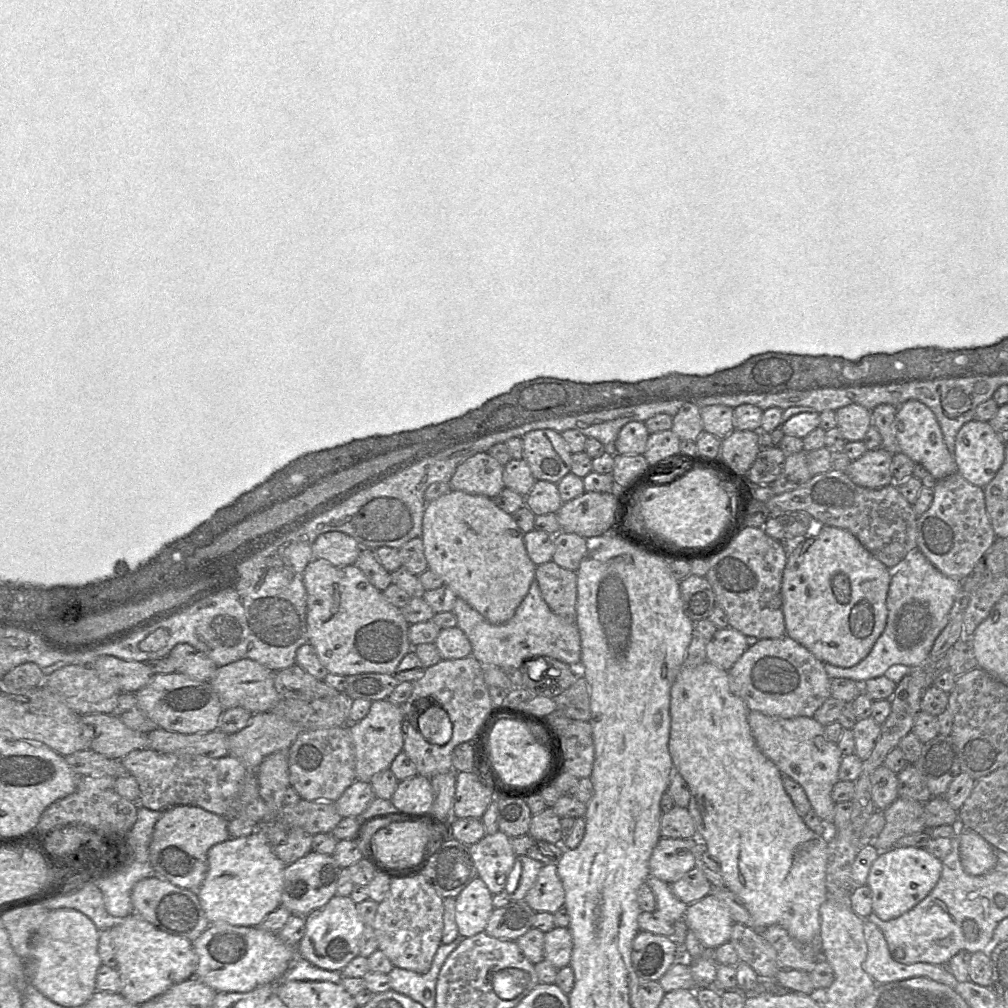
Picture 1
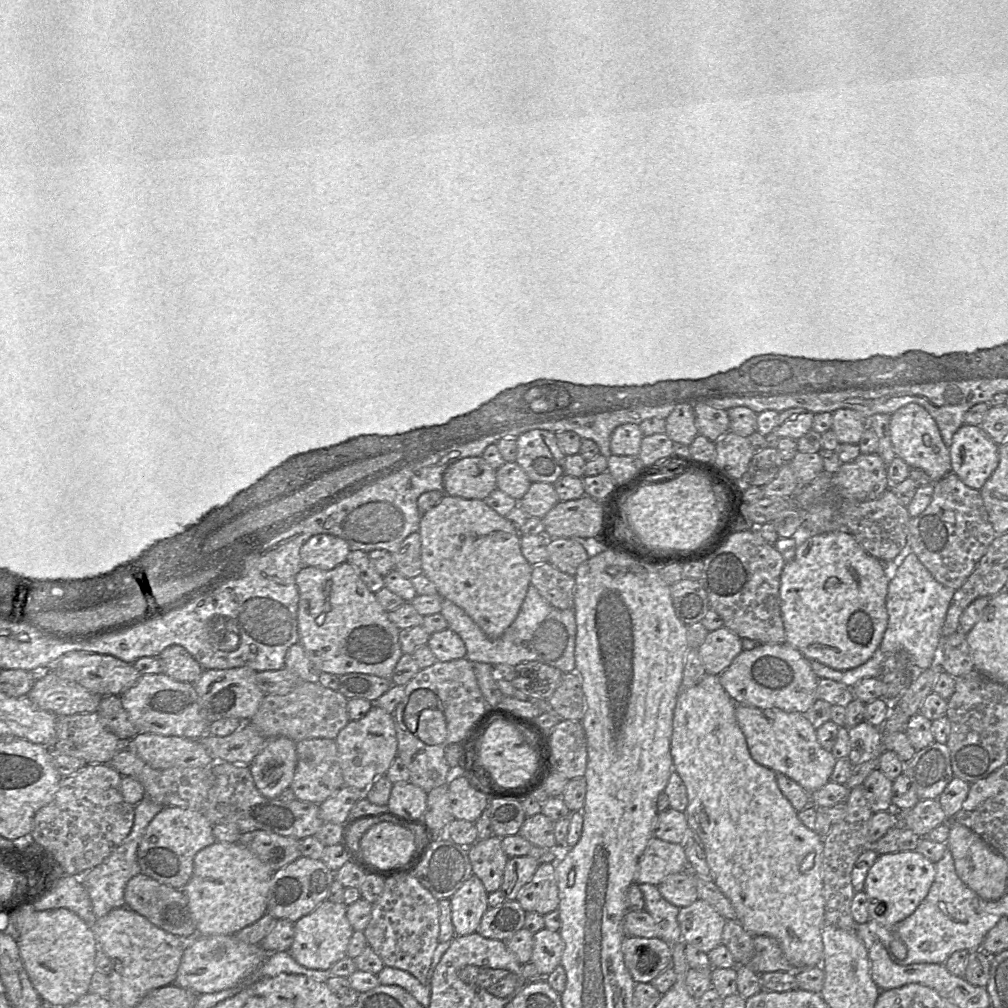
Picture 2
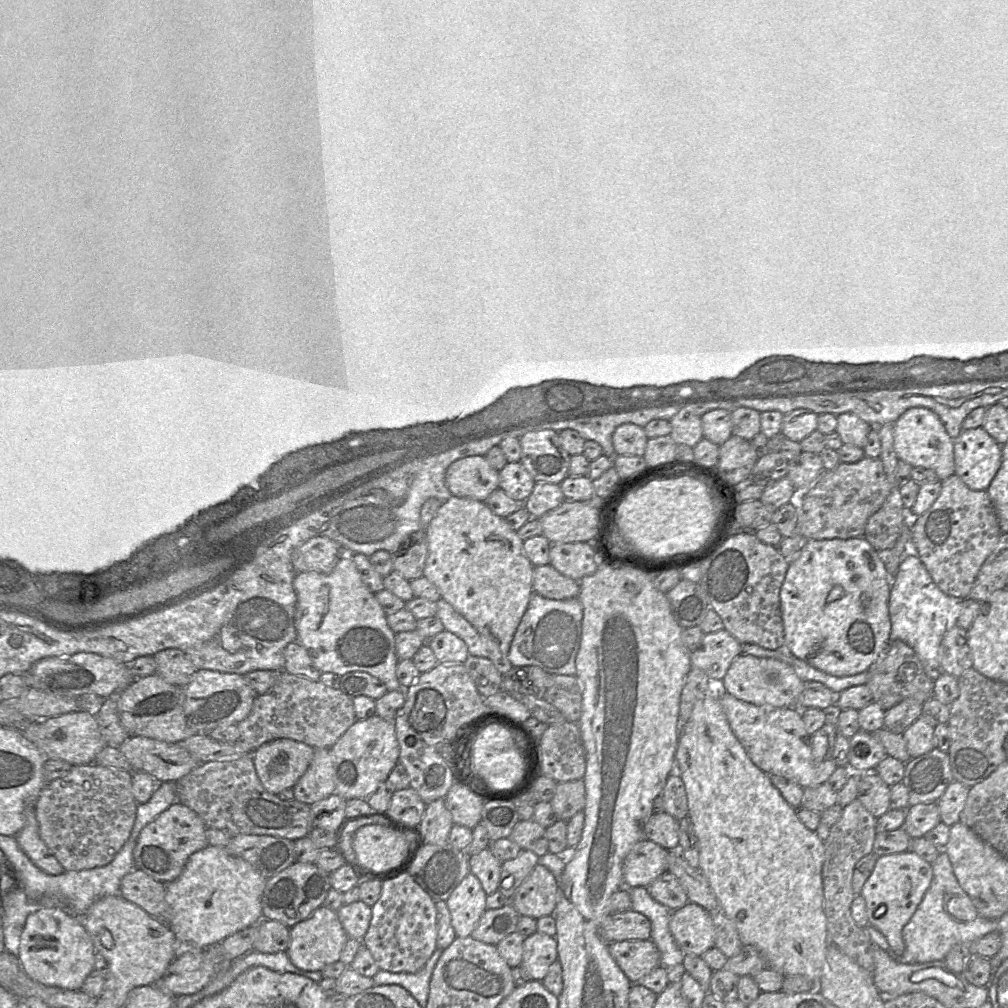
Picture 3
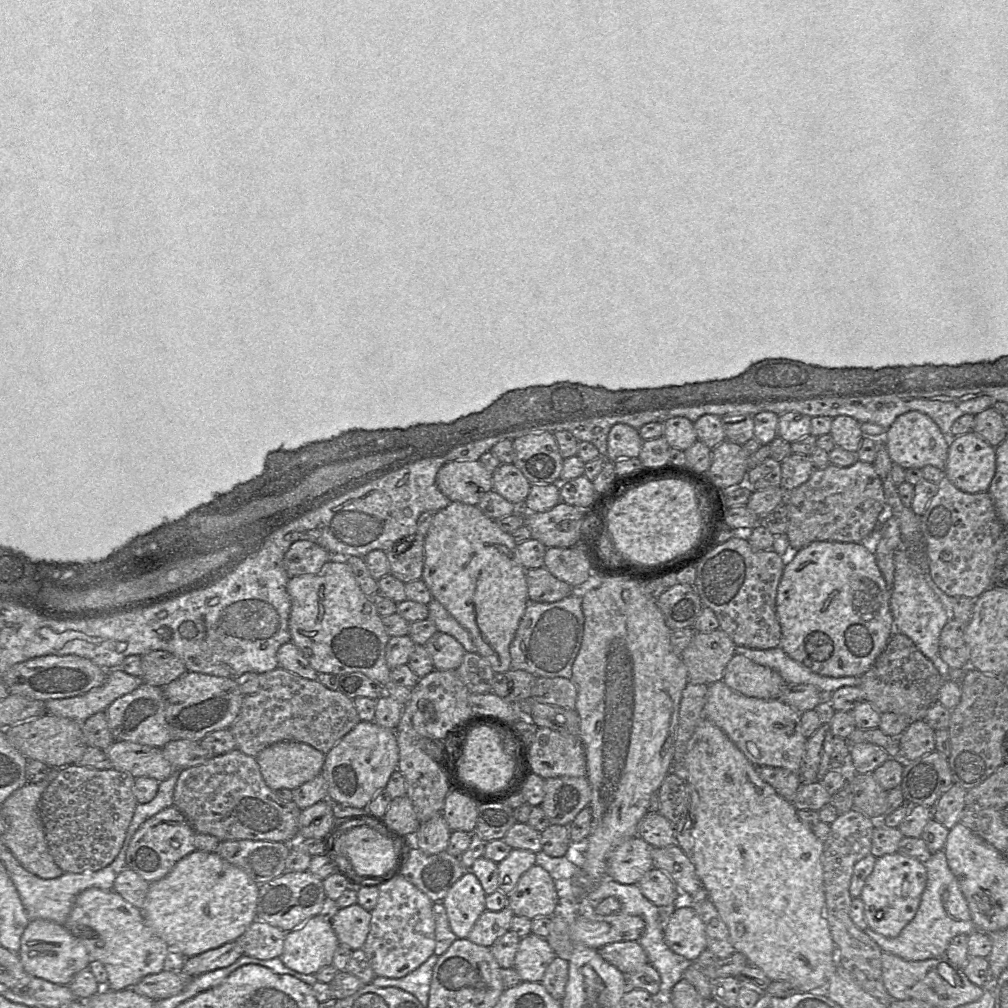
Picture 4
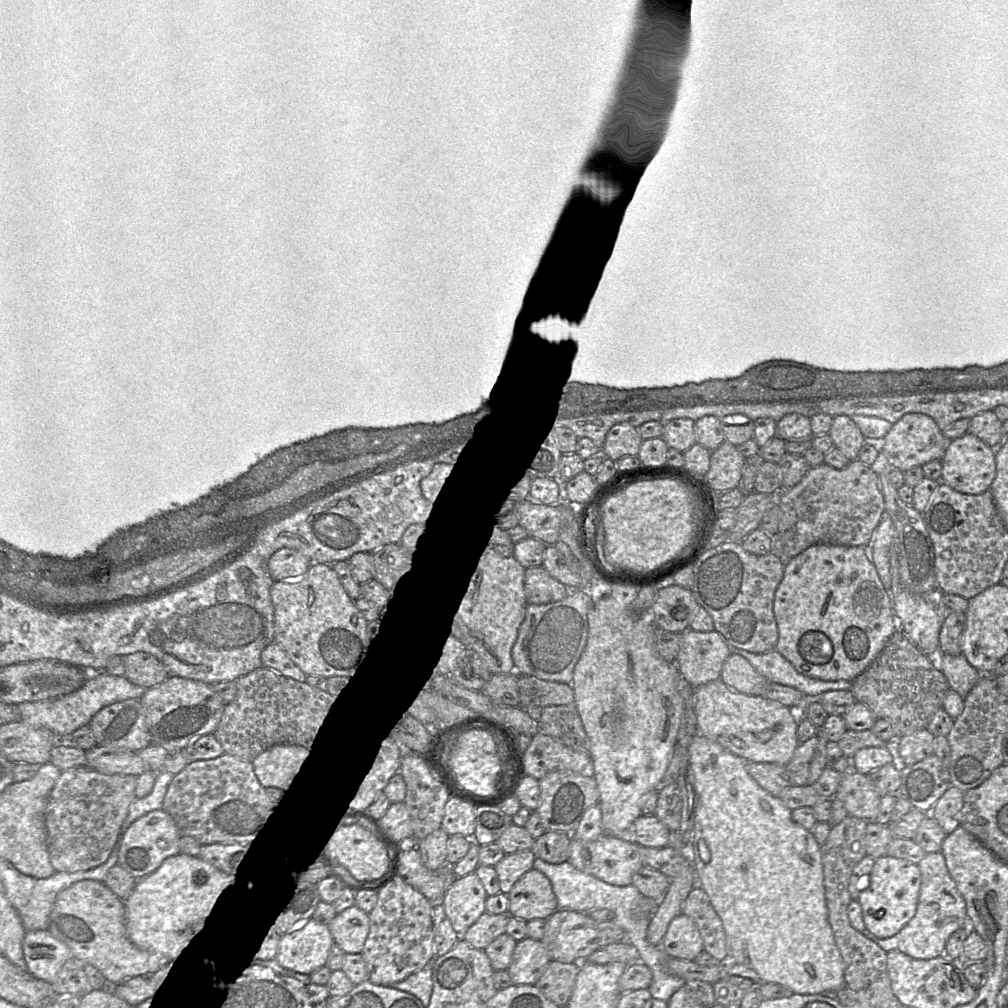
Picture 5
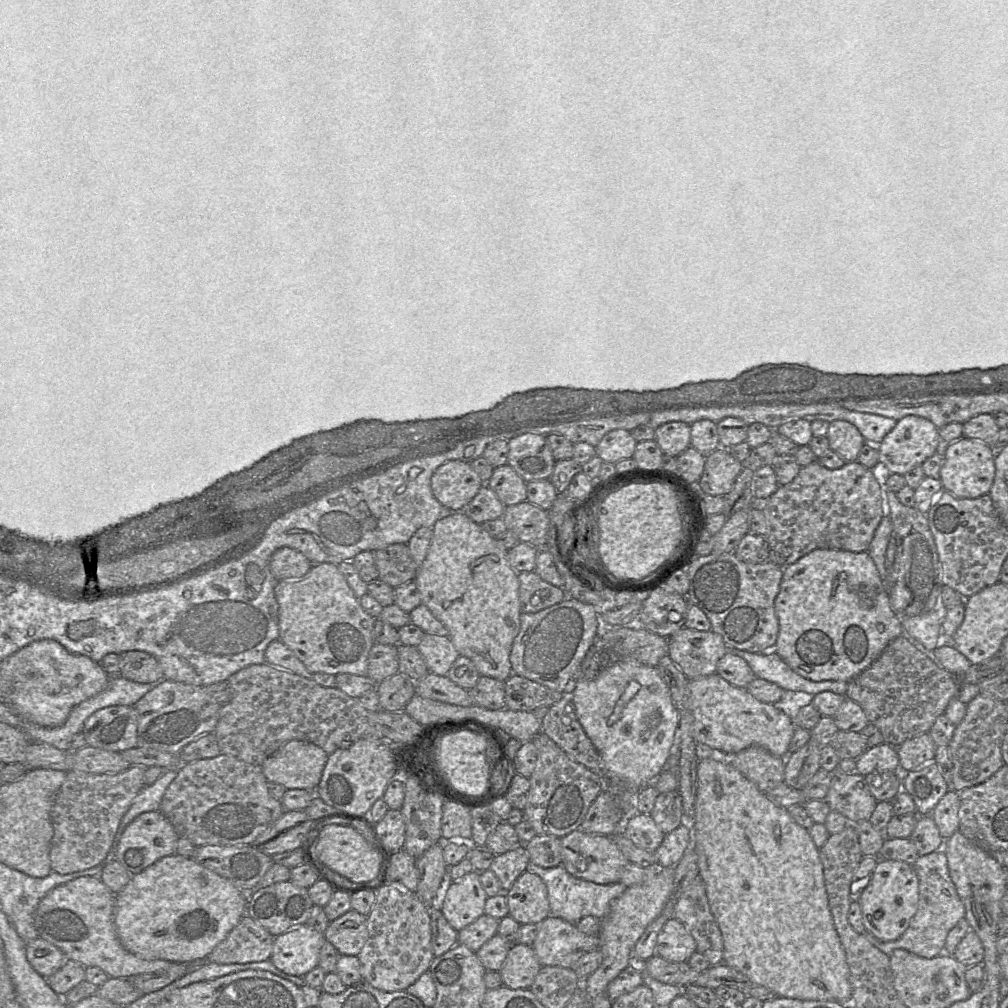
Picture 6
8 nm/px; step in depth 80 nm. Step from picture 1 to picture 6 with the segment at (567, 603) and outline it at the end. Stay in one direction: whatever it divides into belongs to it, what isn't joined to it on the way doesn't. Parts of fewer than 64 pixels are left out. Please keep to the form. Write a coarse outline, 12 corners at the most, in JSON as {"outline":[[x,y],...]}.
{"outline":[[535,571],[519,572],[522,612],[535,613],[563,601],[562,587]]}

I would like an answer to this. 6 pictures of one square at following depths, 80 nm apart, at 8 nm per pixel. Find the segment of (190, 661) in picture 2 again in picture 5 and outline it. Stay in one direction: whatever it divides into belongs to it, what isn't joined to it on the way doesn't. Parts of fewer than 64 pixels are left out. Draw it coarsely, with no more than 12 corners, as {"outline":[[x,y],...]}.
{"outline":[[136,652],[125,658],[125,675],[152,688],[169,677],[155,656]]}

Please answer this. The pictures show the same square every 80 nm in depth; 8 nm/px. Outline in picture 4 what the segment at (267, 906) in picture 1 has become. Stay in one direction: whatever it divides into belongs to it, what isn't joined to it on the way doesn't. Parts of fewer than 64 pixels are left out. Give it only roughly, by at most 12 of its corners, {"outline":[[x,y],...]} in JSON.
{"outline":[[195,850],[150,883],[149,928],[191,958],[256,920],[259,884]]}

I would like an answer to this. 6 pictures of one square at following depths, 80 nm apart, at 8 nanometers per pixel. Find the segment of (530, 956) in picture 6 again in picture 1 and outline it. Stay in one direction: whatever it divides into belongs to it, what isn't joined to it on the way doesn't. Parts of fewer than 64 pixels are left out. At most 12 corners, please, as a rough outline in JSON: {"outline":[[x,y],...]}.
{"outline":[[568,928],[544,935],[544,961],[570,966],[573,949]]}

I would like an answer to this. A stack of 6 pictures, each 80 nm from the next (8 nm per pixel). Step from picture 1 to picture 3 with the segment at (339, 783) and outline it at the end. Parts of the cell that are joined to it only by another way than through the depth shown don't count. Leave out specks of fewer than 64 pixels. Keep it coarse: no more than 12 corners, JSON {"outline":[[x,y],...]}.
{"outline":[[314,748],[294,799],[312,805],[335,791],[330,748]]}

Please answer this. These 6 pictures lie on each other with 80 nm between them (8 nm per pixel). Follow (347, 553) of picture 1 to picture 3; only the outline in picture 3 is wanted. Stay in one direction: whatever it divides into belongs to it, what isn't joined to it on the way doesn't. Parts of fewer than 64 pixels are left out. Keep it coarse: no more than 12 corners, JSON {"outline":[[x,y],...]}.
{"outline":[[328,537],[292,553],[296,573],[330,573],[343,555]]}

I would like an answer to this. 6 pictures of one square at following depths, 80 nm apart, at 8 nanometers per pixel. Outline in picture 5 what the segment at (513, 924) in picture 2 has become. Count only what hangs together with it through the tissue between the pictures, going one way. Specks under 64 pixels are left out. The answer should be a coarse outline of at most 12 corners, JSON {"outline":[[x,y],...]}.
{"outline":[[484,912],[460,939],[484,950],[506,932],[509,913]]}

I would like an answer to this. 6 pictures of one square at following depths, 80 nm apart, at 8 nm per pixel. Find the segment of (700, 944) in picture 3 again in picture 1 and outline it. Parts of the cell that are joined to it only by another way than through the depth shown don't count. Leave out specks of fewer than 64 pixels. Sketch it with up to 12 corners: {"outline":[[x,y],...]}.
{"outline":[[713,895],[688,905],[684,921],[706,949],[729,942],[734,924]]}

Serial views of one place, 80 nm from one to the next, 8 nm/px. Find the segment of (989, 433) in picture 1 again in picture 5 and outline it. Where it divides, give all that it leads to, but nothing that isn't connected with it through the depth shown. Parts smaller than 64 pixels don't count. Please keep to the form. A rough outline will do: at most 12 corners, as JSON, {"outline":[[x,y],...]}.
{"outline":[[973,434],[949,440],[940,482],[963,494],[989,491],[995,449]]}

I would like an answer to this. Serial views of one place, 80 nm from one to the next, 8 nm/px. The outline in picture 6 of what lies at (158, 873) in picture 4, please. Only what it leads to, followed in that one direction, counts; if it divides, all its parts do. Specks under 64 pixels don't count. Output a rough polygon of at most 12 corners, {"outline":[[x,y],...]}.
{"outline":[[160,811],[123,832],[116,860],[132,875],[176,854],[179,835]]}

